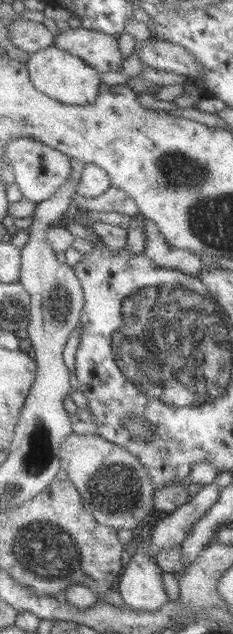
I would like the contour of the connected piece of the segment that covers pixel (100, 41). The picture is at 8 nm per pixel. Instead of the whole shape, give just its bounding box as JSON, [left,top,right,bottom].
[54,26,124,73]

